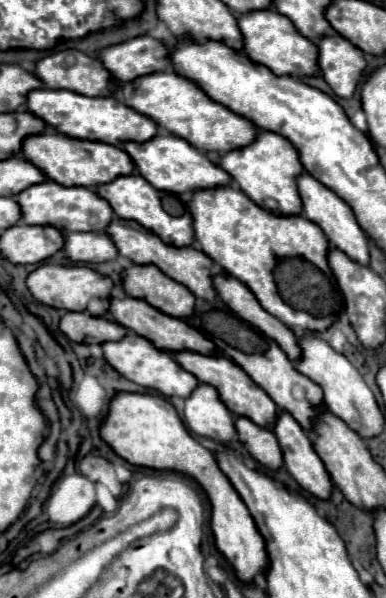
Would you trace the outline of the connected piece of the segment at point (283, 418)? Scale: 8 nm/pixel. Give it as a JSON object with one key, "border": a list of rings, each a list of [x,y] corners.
{"border":[[[279,411],[273,433],[283,449],[285,469],[293,479],[317,499],[329,499],[333,491],[331,477],[313,449],[313,443],[303,427],[285,411]]]}

